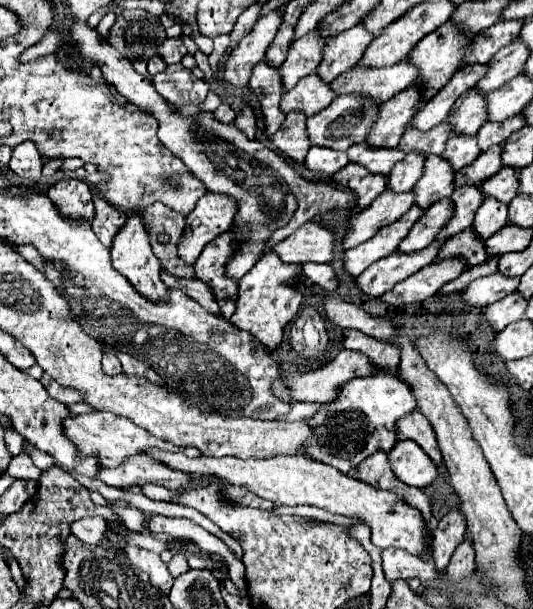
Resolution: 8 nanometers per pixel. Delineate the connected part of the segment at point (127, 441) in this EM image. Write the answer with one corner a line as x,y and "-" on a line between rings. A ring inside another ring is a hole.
93,412
93,414
81,414
75,420
67,420
67,432
83,452
95,452
99,456
99,462
107,468
117,468
123,460
129,456
135,456
139,452
145,452
149,448
159,448
167,452
183,452
189,458
199,458
201,452
197,448
179,448
167,440
151,436
145,428
139,428
133,420
125,416
117,416
113,412

